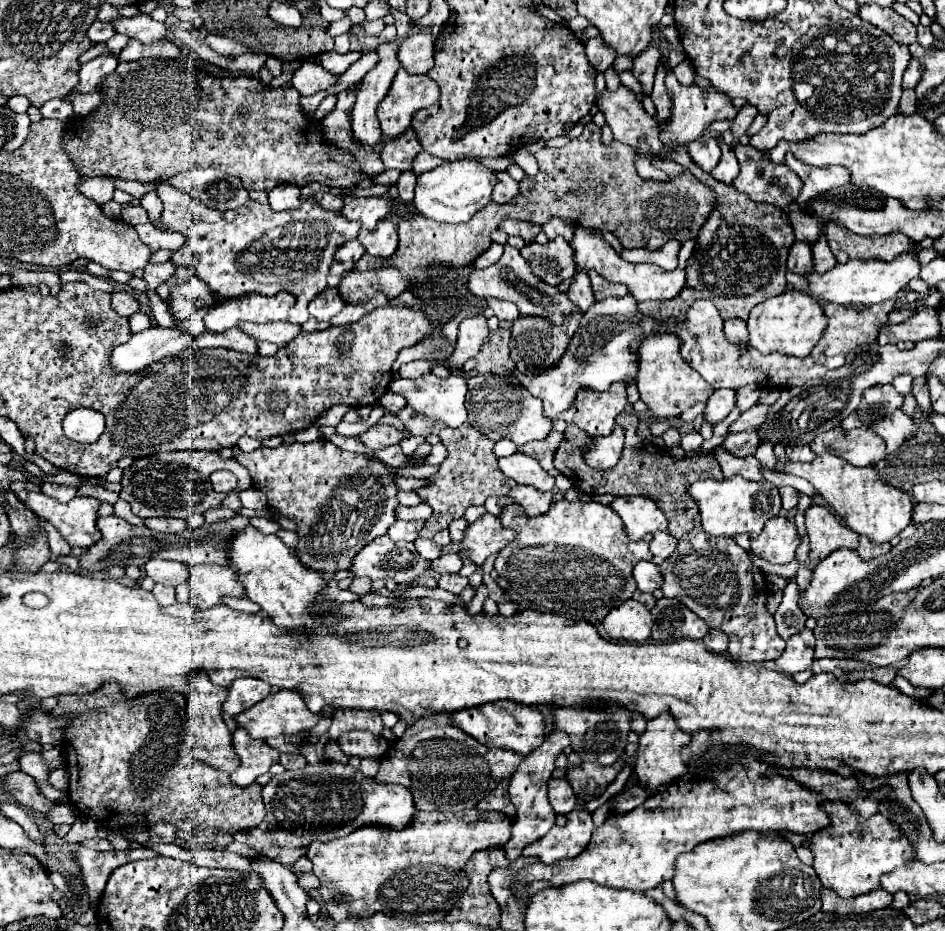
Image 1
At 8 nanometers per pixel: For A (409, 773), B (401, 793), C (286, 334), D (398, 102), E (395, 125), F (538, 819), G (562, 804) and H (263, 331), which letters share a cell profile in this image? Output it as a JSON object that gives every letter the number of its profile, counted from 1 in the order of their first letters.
{"A":1,"B":2,"C":3,"D":4,"E":4,"F":5,"G":6,"H":3}

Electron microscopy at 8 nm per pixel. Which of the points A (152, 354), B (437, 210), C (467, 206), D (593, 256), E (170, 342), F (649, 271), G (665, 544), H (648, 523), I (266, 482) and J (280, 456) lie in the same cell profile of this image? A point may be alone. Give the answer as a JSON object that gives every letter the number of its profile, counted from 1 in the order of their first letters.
{"A":1,"B":2,"C":2,"D":3,"E":1,"F":3,"G":4,"H":5,"I":6,"J":6}

